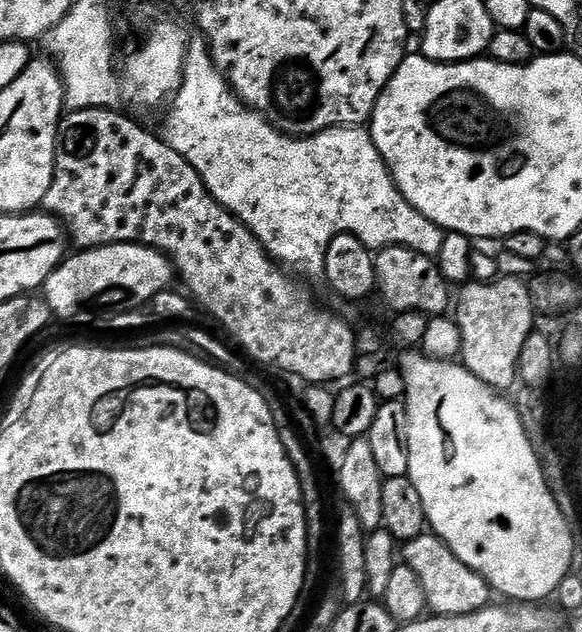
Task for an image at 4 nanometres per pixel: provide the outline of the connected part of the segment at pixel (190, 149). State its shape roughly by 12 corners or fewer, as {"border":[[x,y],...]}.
{"border":[[188,44],[163,138],[294,276],[430,257],[364,126],[284,135]]}

